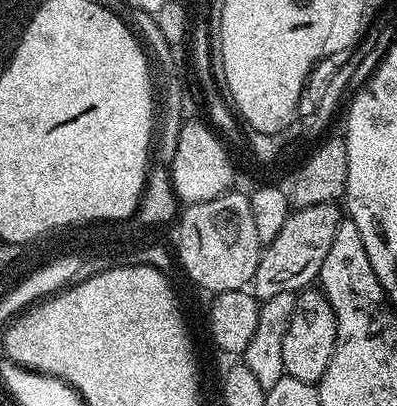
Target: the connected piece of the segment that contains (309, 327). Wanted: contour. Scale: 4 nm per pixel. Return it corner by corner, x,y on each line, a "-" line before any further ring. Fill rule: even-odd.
308,288
302,291
296,297
289,328
281,340
281,364
284,375
302,382
318,384
325,376
325,368
329,368
329,360
333,360
336,340
337,320
322,289

